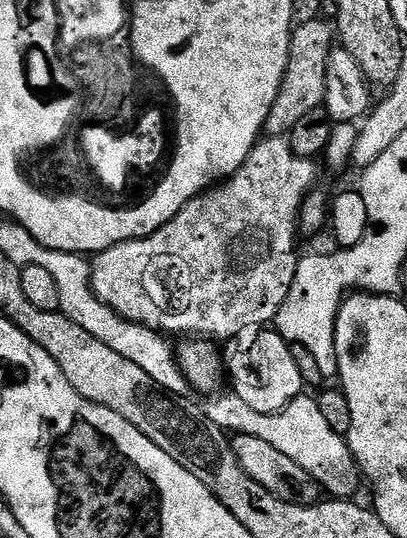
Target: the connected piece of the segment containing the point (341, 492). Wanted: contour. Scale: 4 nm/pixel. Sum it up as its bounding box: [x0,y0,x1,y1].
[206,391,362,499]

